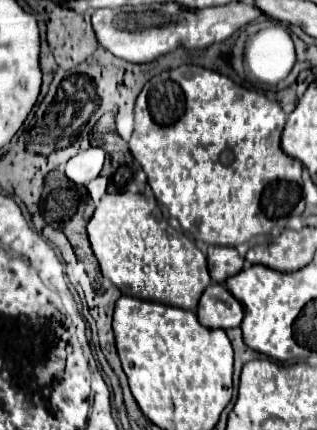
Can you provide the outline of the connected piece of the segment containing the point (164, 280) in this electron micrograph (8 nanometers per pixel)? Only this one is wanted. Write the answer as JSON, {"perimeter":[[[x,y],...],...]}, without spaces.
{"perimeter":[[[125,192],[106,193],[91,222],[87,224],[87,234],[95,252],[95,258],[99,260],[101,272],[105,278],[109,278],[123,294],[135,296],[141,300],[155,300],[161,304],[171,304],[177,308],[197,308],[199,296],[203,290],[211,284],[211,276],[207,270],[207,260],[201,254],[201,250],[195,246],[191,238],[187,238],[183,232],[177,232],[165,218],[155,198],[147,198],[140,193]]]}

